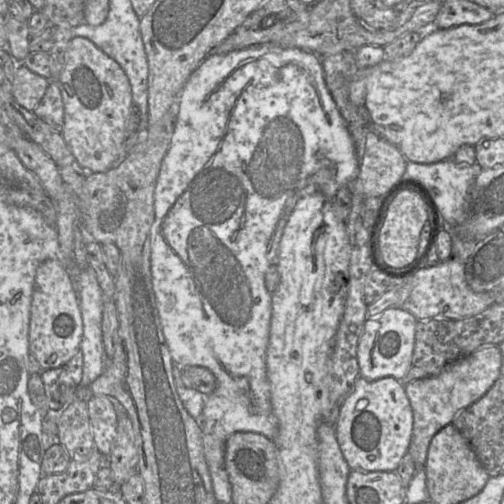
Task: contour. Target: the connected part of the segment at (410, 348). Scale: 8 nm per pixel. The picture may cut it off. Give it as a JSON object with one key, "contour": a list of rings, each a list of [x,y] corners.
{"contour":[[[402,307],[388,308],[381,316],[368,317],[357,349],[360,377],[367,380],[378,380],[383,377],[403,380],[414,353],[417,323],[418,320]]]}

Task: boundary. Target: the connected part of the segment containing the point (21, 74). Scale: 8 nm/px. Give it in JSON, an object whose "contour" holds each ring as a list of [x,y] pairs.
{"contour":[[[20,64],[15,73],[12,95],[19,105],[33,111],[45,95],[50,81]]]}

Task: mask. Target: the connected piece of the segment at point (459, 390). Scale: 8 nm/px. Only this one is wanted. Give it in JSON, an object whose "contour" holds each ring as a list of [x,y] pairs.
{"contour":[[[486,345],[480,347],[464,358],[449,363],[436,376],[414,380],[405,384],[406,394],[410,400],[413,410],[412,441],[410,443],[408,453],[412,456],[416,465],[416,472],[418,468],[425,468],[428,449],[435,434],[446,425],[452,424],[454,418],[459,412],[471,406],[487,393],[496,380],[501,377],[501,366],[502,354],[499,345]]]}

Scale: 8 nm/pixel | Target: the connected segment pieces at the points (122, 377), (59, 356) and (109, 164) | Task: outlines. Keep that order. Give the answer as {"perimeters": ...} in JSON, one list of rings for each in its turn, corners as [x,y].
{"perimeters":[[[[123,343],[117,346],[114,356],[108,361],[104,372],[86,389],[79,388],[79,398],[89,395],[105,395],[116,398],[125,408],[128,415],[132,415],[135,404],[127,390],[127,358]]],[[[45,260],[34,280],[29,322],[29,350],[42,371],[66,364],[79,350],[83,336],[83,320],[78,293],[69,270],[57,260]]],[[[76,36],[69,43],[59,78],[64,104],[63,139],[82,168],[106,172],[125,159],[126,124],[133,105],[131,85],[121,66],[92,41]]]]}

